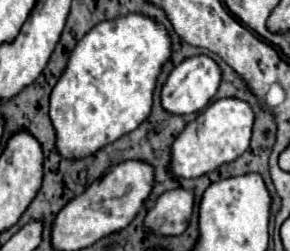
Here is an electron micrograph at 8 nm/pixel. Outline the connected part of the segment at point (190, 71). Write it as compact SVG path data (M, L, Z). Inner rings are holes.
M194 56L178 64L160 90L162 108L168 114L200 112L220 86L220 68L206 56Z

